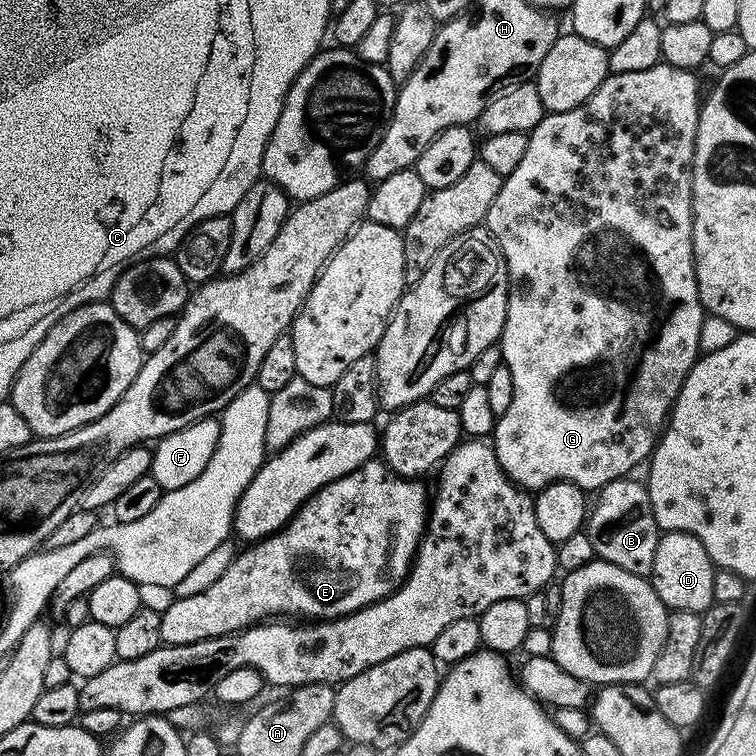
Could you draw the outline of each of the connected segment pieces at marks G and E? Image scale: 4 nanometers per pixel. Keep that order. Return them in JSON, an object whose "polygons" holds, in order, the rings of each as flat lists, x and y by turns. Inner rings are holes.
{"polygons":[[[663,62,650,70,634,70,634,74,609,74,592,97,574,110,544,115,542,122,528,133,522,162,504,177,498,198,490,202,484,224,496,239,508,267,508,309,498,343,502,362,514,378,514,398,510,410,497,419,494,447,502,470,518,488,539,490,547,484,570,482,585,490,599,490,611,480,635,473,632,471,651,457,682,382,701,355,699,334,704,329,706,313,698,294,692,249,692,159,702,103,696,76,695,71]],[[373,458,358,470,319,488,292,515,286,527,273,536,249,543,245,552,237,551,218,582,206,586,202,594,177,598,170,610,160,613,163,643,171,646,202,642,285,614,308,622,337,620,386,598,412,571,412,558,428,523,430,492,420,483,419,479,396,475,383,459]]]}

